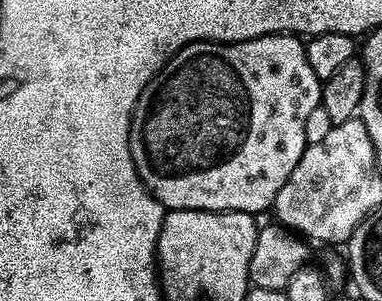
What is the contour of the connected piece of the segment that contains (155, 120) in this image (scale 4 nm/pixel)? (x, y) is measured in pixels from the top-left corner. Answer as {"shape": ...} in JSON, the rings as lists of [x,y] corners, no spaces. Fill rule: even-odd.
{"shape":[[[262,40],[240,41],[238,44],[223,44],[214,41],[194,41],[178,53],[172,53],[171,60],[152,77],[143,88],[143,94],[137,99],[135,109],[131,112],[131,124],[127,135],[127,145],[131,148],[131,159],[139,180],[147,186],[152,197],[162,203],[168,210],[173,209],[211,209],[214,213],[230,211],[232,213],[249,213],[259,215],[262,209],[270,210],[275,203],[277,191],[285,187],[293,167],[301,159],[309,144],[307,137],[307,120],[321,105],[321,83],[309,67],[305,49],[300,45],[287,45],[283,53],[277,46],[267,46]]]}

